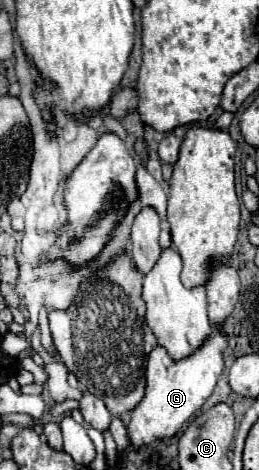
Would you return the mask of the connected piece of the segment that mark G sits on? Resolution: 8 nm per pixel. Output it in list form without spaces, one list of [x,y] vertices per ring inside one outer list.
[[[215,326],[209,338],[193,352],[193,356],[173,360],[165,352],[165,348],[155,346],[147,358],[147,392],[141,404],[131,412],[131,422],[127,426],[127,434],[131,444],[151,444],[159,438],[173,436],[179,428],[203,406],[203,402],[211,396],[217,378],[223,372],[223,350],[227,348],[229,336],[223,332],[223,326]]]

